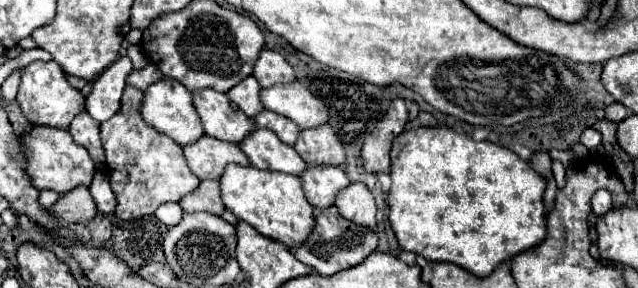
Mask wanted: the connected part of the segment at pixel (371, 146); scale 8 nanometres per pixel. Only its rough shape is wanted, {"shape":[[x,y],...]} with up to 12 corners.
{"shape":[[401,97],[367,135],[361,157],[369,173],[389,173],[391,141],[407,123]]}

